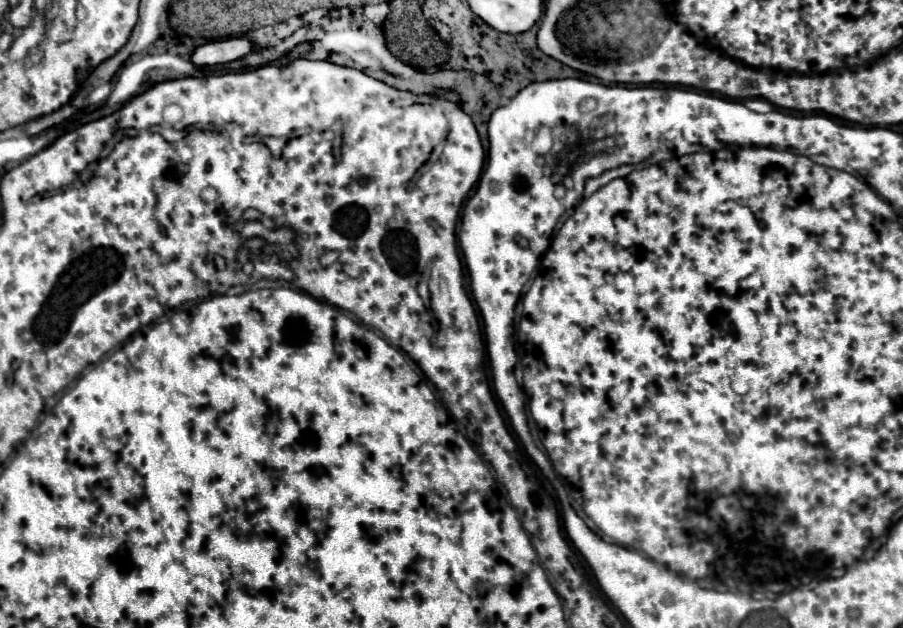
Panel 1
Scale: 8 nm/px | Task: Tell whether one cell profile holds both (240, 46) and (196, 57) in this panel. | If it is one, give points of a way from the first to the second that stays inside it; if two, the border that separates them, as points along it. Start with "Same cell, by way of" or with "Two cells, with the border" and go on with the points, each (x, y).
Same cell, by way of (218, 56)

